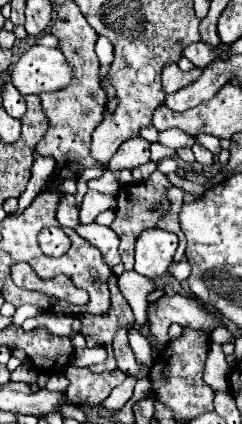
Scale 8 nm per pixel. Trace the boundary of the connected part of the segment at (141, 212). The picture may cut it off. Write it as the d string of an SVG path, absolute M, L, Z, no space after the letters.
M153 172L149 176L149 180L141 182L141 184L123 184L119 188L117 194L117 218L111 224L111 230L119 236L119 250L121 250L121 258L123 258L123 266L125 270L133 270L133 244L137 240L137 236L147 230L147 228L155 228L157 220L161 218L163 208L169 208L169 202L165 198L165 190L169 186L169 180L165 174L161 172Z

